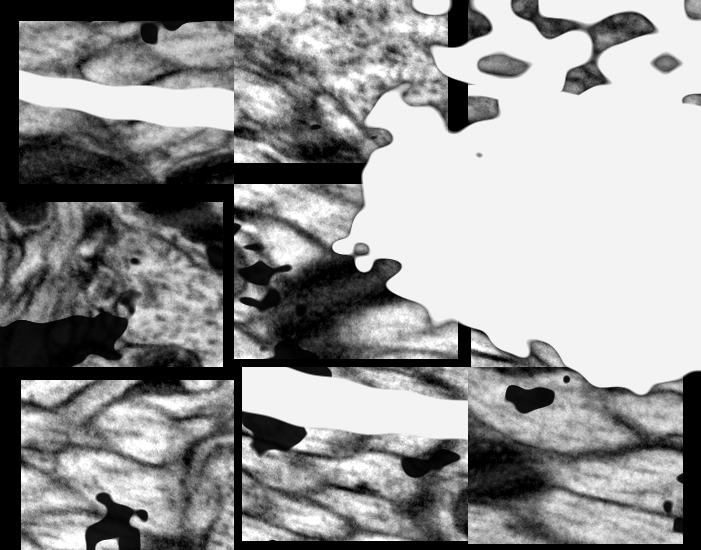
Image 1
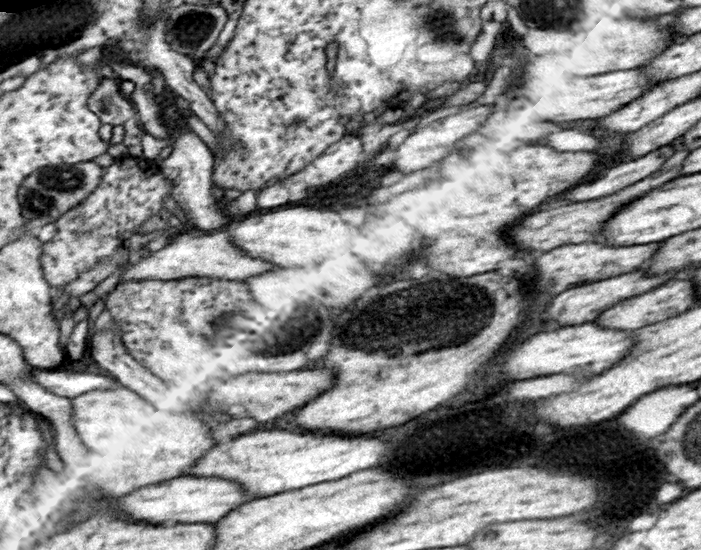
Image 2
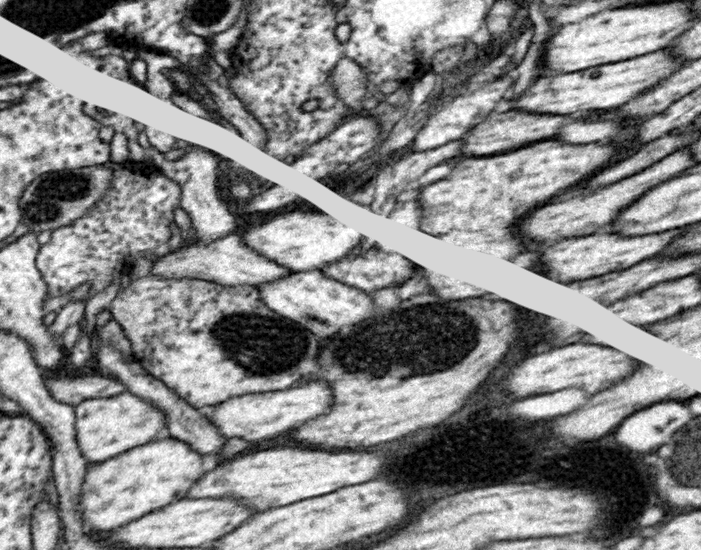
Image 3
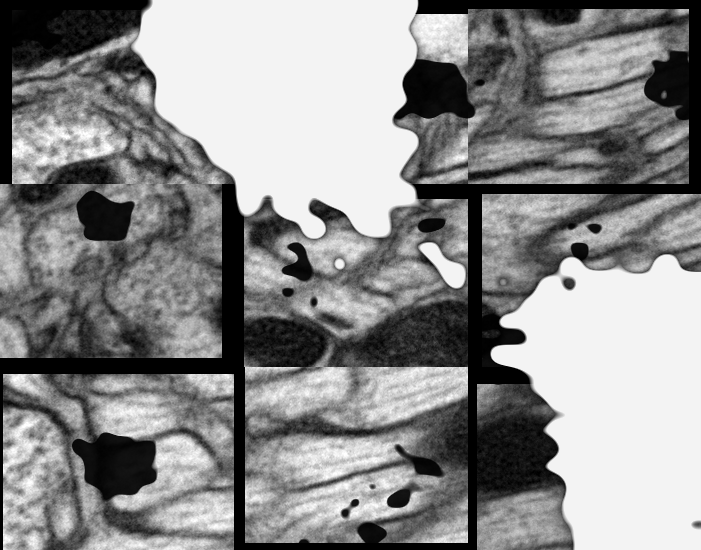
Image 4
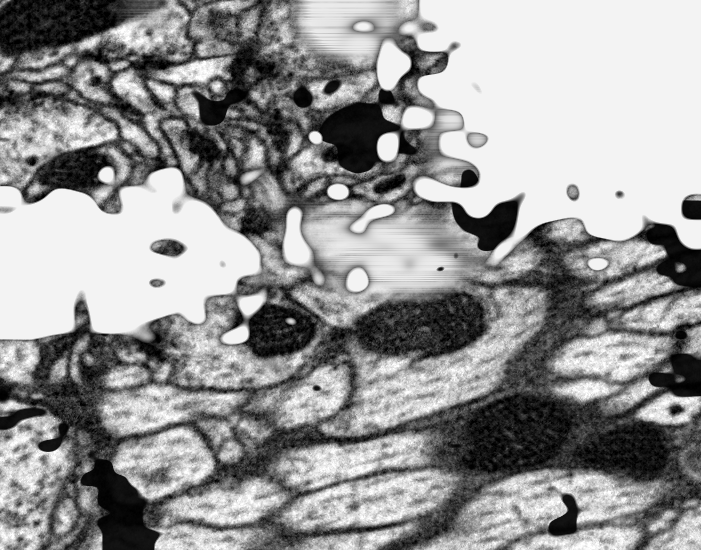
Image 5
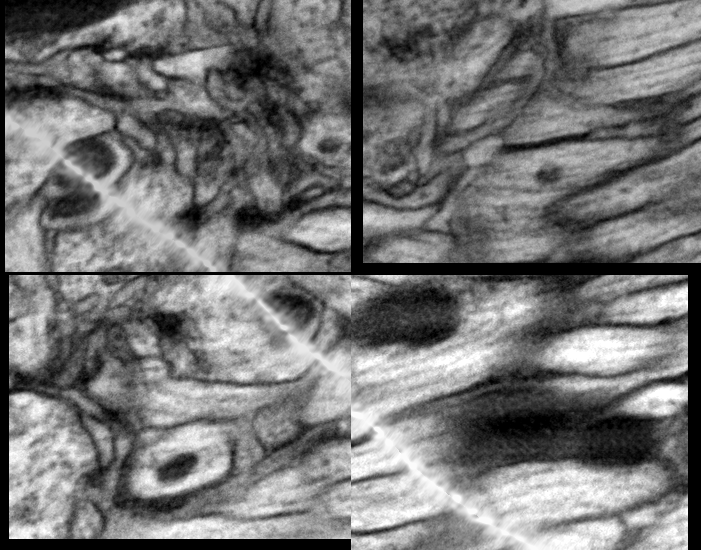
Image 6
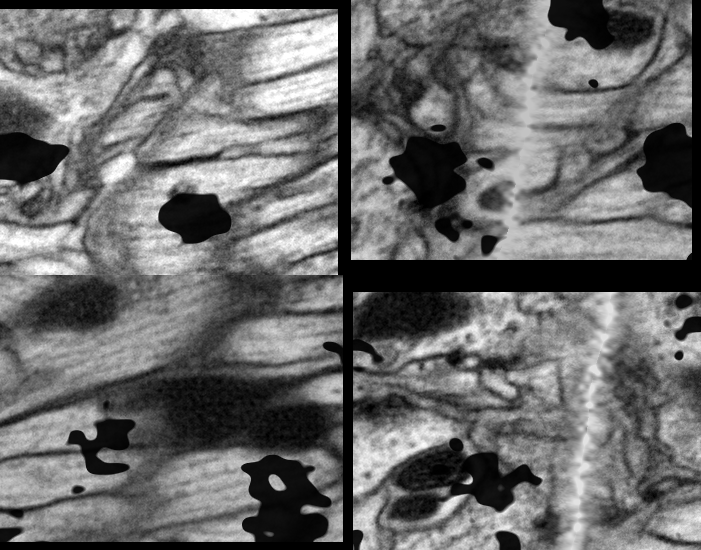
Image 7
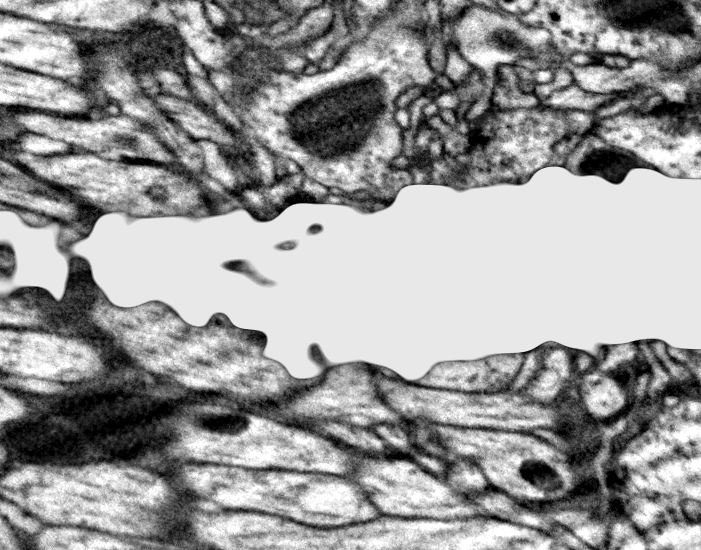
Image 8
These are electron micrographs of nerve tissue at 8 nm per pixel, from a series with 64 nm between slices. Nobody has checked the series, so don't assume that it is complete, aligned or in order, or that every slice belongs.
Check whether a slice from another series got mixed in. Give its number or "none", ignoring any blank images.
none

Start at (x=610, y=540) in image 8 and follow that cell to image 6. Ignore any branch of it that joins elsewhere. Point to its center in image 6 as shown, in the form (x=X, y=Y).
(x=89, y=523)

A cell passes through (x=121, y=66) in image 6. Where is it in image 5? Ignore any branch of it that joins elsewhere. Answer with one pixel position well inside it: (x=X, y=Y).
(x=130, y=86)

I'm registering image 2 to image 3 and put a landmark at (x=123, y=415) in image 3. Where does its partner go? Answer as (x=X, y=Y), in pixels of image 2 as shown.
(x=124, y=410)

